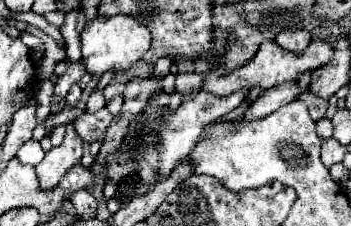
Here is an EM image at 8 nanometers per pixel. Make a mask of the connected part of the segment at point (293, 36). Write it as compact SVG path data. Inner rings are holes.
M284 30L276 36L276 44L282 48L288 48L290 52L302 52L308 46L308 40L312 38L312 34L308 30Z

